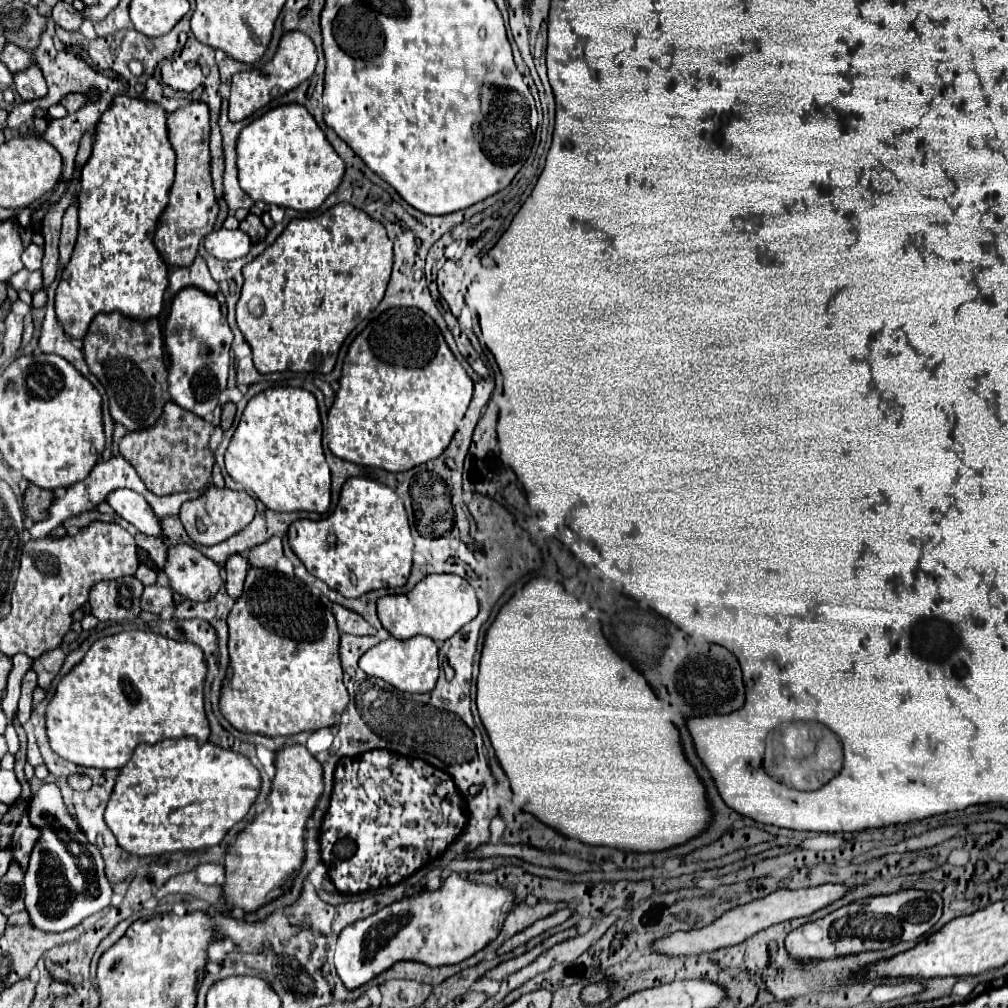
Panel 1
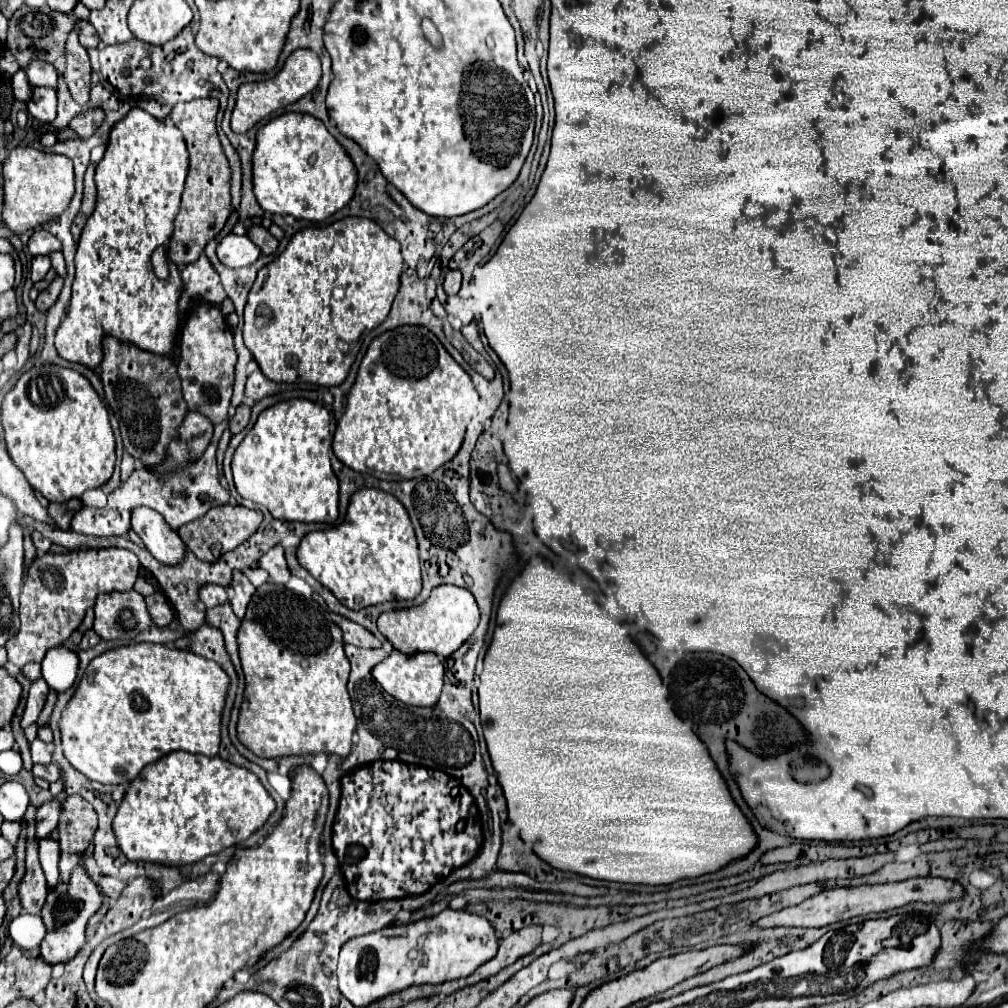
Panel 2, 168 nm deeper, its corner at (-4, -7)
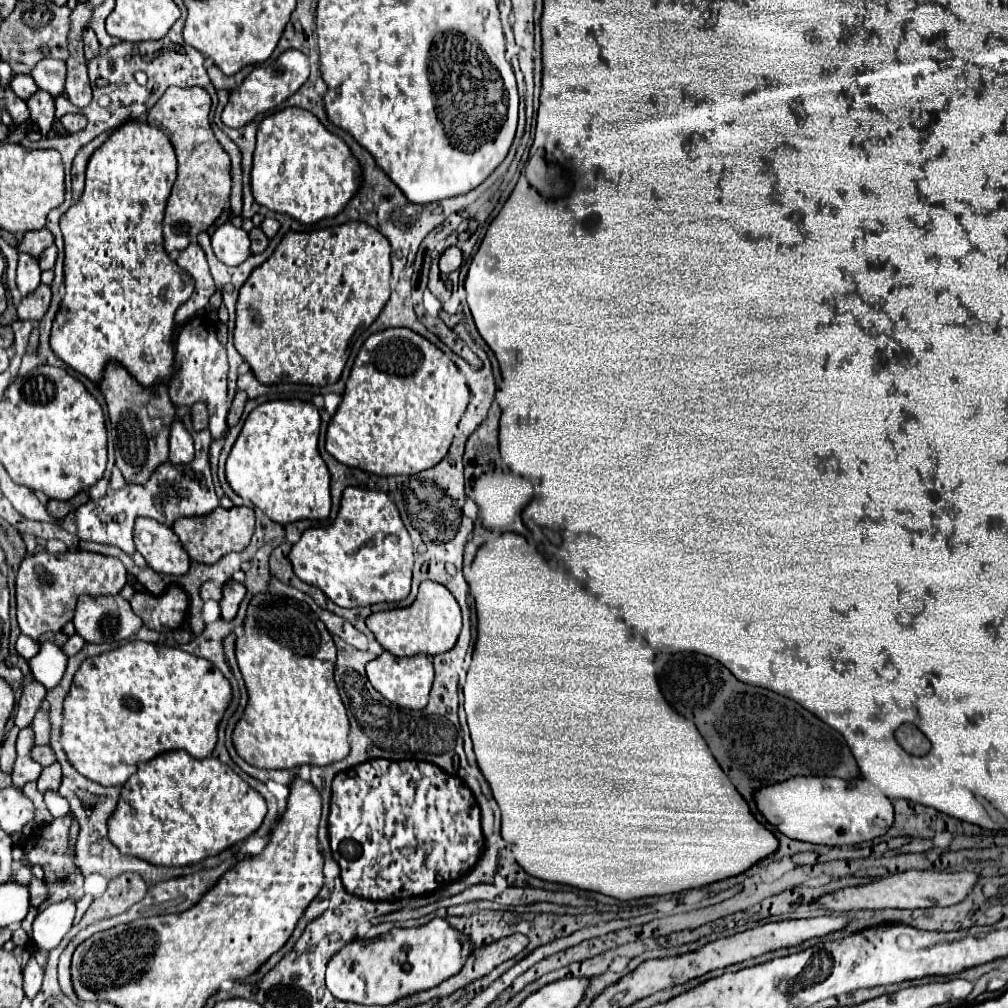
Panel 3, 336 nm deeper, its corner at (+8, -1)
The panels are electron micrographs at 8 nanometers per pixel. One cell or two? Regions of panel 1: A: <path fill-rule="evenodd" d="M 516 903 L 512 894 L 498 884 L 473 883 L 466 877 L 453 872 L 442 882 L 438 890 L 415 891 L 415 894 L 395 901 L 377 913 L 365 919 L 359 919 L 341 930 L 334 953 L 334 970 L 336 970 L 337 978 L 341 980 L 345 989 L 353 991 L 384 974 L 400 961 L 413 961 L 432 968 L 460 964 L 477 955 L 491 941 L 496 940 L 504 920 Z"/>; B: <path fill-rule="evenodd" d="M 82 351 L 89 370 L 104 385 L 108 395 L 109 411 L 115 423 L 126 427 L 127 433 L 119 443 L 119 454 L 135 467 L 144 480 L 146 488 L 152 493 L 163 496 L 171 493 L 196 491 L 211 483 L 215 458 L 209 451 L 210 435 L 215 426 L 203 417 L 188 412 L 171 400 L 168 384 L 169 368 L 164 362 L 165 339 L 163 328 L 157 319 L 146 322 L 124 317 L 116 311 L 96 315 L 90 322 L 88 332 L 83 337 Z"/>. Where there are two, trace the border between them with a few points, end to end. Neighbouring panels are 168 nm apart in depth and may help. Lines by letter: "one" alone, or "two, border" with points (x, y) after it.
A: one
B: two, border (171, 400), (163, 407), (159, 419), (151, 427), (127, 432)

